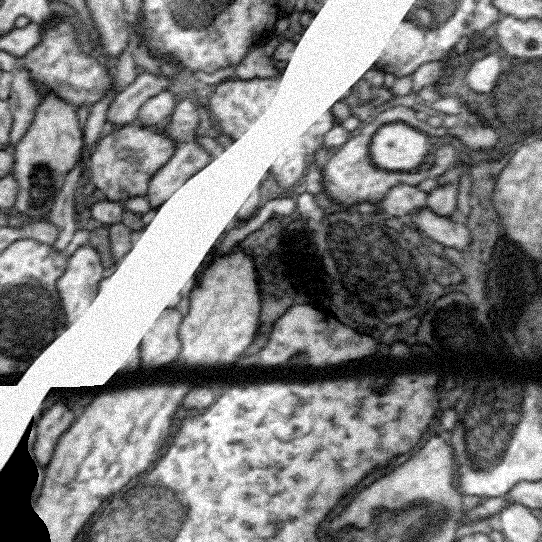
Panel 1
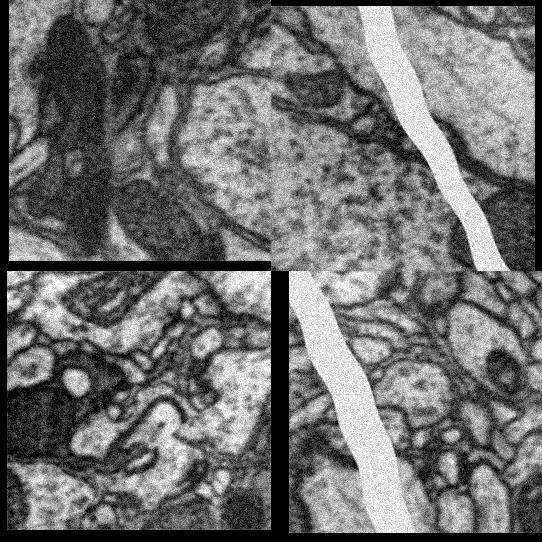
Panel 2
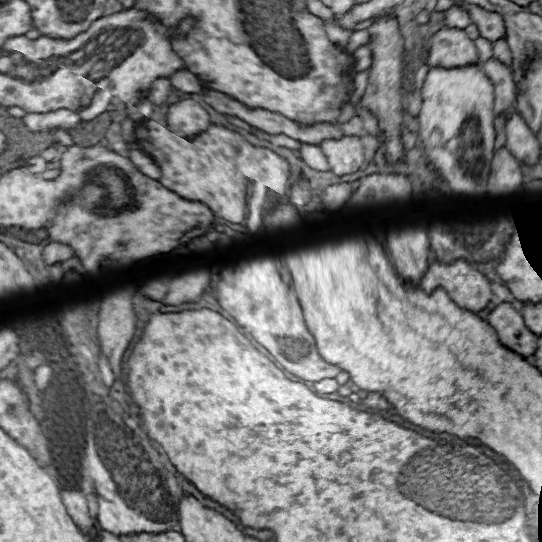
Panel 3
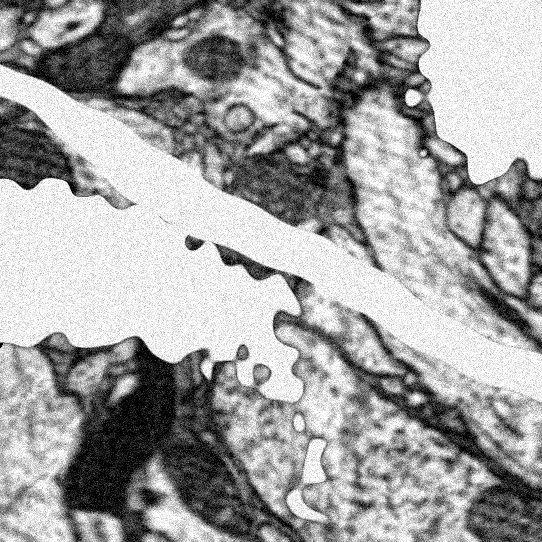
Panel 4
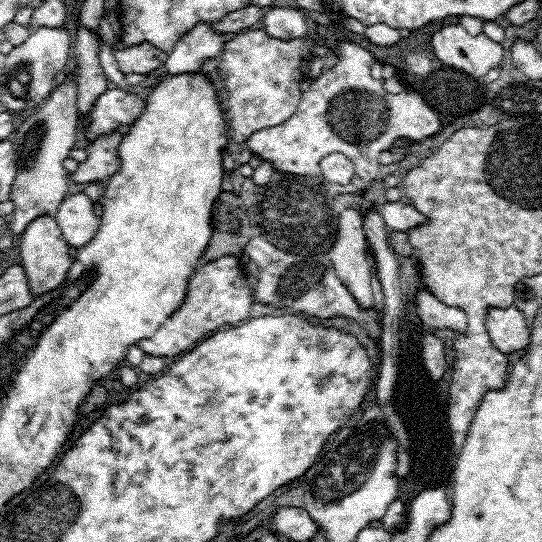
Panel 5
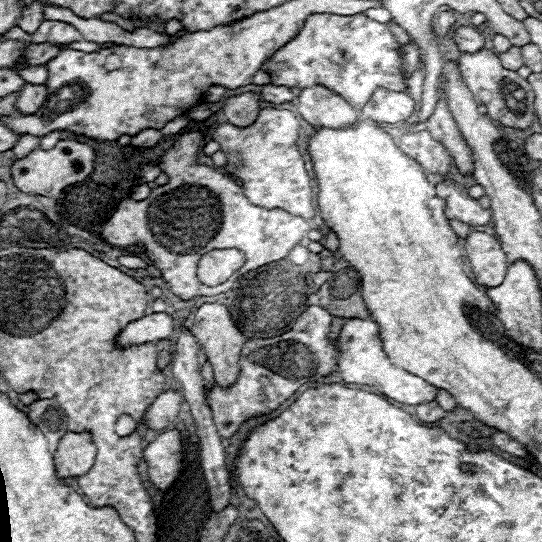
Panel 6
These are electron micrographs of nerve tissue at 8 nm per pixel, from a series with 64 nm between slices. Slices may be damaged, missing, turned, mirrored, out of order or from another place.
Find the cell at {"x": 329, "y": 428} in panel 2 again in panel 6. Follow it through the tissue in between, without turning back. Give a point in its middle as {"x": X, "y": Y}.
{"x": 457, "y": 206}

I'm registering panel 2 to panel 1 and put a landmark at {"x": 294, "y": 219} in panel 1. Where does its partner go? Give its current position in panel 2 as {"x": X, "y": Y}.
{"x": 237, "y": 484}

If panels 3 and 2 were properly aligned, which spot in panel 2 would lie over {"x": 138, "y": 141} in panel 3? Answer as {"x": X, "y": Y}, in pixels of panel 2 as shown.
{"x": 192, "y": 378}

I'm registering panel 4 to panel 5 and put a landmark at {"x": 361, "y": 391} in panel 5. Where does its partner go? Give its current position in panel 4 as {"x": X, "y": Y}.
{"x": 215, "y": 420}

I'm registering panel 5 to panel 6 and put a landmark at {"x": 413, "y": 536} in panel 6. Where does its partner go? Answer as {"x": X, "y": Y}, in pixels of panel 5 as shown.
{"x": 204, "y": 477}

